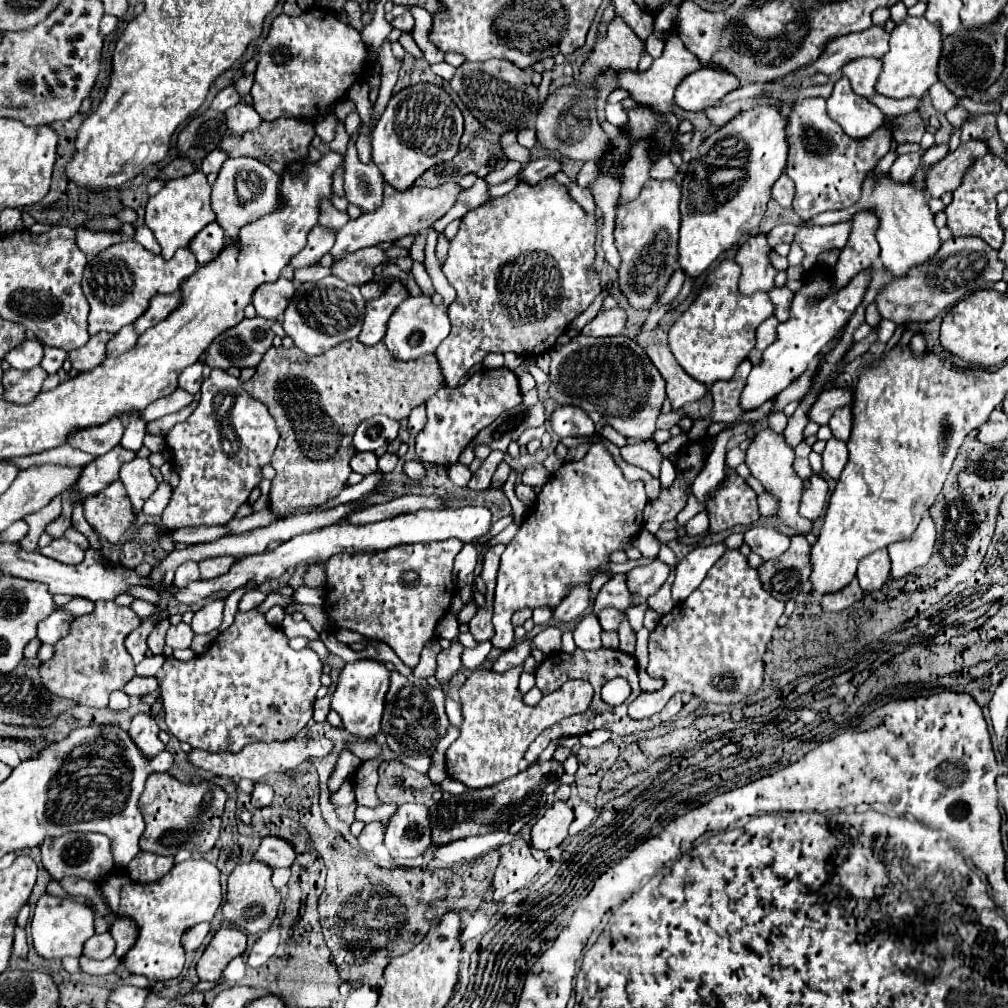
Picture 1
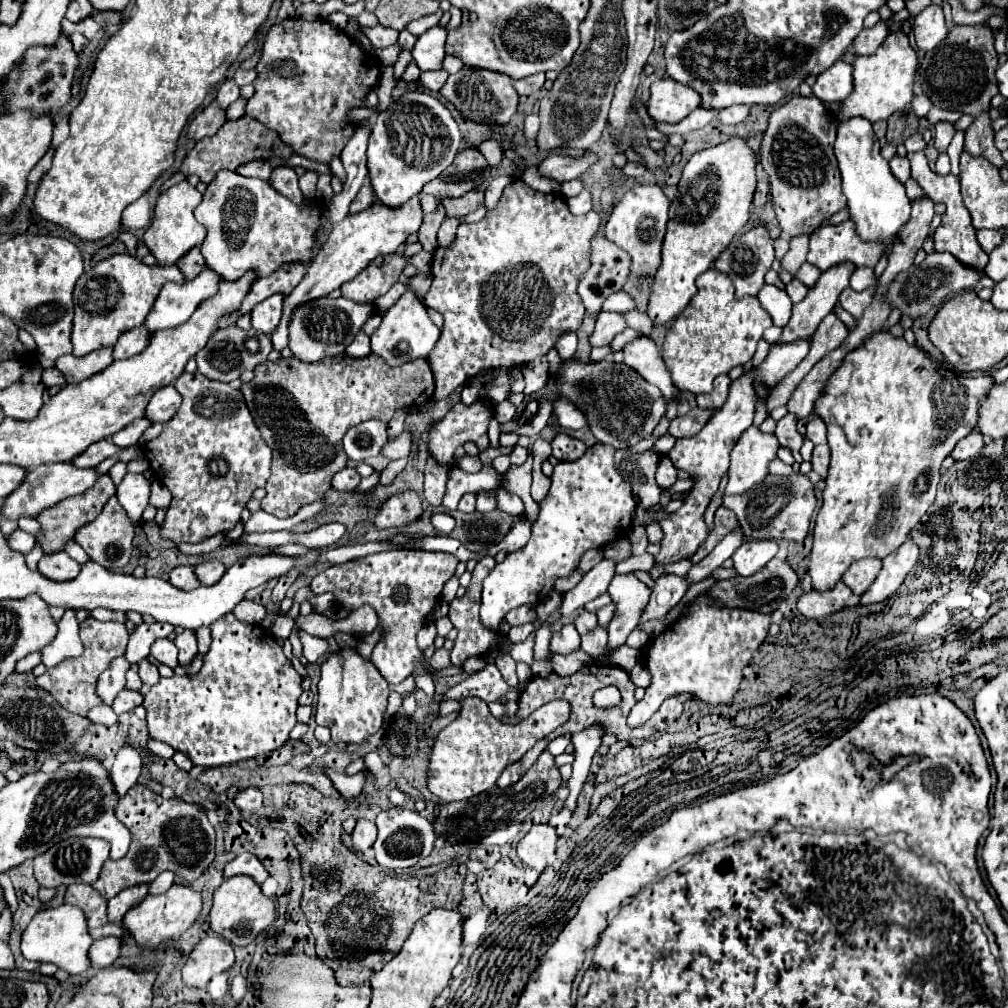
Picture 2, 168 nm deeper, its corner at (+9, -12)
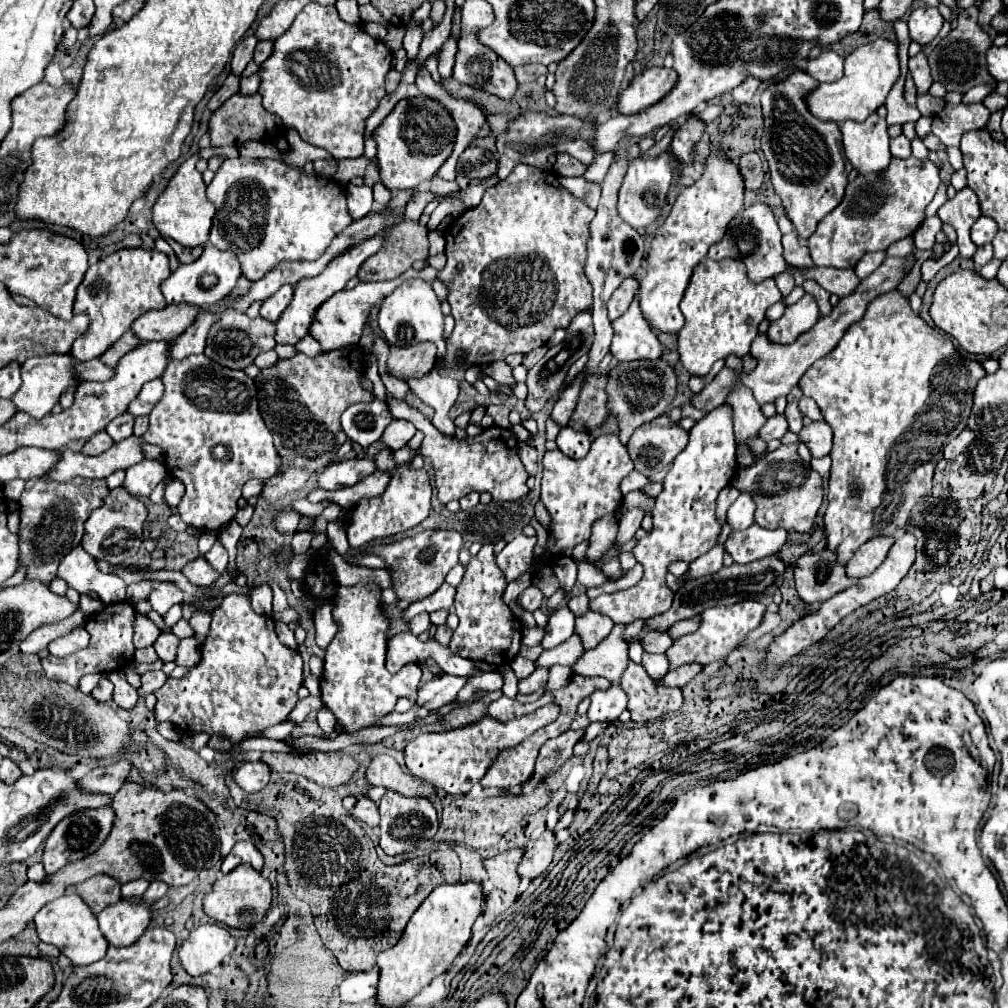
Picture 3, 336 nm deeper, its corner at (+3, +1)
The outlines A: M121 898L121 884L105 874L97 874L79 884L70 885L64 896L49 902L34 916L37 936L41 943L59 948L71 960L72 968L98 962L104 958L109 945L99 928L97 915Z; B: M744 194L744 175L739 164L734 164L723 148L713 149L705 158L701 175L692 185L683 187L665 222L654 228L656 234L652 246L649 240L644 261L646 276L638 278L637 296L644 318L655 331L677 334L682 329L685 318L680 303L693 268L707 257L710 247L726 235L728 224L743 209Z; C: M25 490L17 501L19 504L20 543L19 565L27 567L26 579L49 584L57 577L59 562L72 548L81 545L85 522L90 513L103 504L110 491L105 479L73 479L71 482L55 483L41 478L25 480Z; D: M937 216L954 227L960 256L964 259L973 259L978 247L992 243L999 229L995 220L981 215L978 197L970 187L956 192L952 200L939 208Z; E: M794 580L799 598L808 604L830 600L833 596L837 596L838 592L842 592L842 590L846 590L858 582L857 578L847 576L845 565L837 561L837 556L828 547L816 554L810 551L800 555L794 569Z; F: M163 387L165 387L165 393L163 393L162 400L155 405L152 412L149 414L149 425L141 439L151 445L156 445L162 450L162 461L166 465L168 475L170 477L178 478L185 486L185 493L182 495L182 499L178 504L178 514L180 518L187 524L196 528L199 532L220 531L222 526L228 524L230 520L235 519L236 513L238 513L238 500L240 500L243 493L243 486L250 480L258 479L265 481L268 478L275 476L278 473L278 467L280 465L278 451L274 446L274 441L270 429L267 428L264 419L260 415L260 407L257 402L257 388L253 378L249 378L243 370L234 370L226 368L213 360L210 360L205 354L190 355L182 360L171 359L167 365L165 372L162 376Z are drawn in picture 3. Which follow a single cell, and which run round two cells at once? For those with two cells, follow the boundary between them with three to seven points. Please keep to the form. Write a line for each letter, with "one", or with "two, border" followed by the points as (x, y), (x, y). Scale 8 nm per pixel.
A: two, border (65, 895), (70, 893), (77, 894), (96, 915)
B: one
C: one
D: two, border (980, 214), (970, 228), (970, 238), (978, 246)
E: one
F: one

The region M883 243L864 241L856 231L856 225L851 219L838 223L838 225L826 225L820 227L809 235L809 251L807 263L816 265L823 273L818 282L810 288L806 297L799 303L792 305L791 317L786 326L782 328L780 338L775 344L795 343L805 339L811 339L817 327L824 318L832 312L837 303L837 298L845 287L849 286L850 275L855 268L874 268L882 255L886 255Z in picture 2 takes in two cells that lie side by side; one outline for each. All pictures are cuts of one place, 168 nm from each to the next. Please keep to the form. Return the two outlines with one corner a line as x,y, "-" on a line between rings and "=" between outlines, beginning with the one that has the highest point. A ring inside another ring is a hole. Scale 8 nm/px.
851,219
838,223
838,225
826,225
820,227
809,235
809,251
807,263
816,265
820,271
827,272
827,269
835,268
839,264
855,265
855,268
874,268
880,261
882,255
886,255
883,243
875,241
864,241
856,231
856,225
=
839,264
823,272
806,297
792,305
791,317
775,344
811,339
817,327
832,312
842,290
849,286
852,271
855,271
855,265

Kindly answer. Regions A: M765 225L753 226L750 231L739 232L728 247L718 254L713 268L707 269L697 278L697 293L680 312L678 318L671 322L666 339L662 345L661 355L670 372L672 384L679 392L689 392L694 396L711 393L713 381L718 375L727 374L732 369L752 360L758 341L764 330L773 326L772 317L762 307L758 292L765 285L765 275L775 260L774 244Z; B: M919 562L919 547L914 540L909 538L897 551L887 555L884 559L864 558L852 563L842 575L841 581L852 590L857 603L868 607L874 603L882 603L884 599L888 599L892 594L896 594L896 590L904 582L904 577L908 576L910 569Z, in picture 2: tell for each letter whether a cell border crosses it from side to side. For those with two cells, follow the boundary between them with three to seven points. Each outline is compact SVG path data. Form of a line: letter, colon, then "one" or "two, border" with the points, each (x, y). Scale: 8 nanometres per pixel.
A: two, border (712, 268), (723, 272), (731, 280), (736, 297), (745, 294), (756, 296)
B: two, border (881, 560), (881, 569), (858, 599)

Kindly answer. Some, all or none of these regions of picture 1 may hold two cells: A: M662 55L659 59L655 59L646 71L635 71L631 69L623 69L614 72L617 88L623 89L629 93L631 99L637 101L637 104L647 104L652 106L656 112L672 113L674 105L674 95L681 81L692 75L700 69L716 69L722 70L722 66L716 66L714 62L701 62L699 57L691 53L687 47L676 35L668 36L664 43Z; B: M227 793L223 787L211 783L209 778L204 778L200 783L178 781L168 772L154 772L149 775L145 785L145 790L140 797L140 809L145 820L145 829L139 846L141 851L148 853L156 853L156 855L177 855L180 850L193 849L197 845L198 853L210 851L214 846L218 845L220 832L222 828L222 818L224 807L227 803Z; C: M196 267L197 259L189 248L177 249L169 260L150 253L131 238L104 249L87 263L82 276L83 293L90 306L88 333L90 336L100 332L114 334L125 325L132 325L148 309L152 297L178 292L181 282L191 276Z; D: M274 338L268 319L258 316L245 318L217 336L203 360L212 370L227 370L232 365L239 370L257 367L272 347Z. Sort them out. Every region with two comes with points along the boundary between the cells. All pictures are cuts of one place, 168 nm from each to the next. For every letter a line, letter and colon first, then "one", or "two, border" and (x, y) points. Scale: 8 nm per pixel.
A: one
B: one
C: one
D: one

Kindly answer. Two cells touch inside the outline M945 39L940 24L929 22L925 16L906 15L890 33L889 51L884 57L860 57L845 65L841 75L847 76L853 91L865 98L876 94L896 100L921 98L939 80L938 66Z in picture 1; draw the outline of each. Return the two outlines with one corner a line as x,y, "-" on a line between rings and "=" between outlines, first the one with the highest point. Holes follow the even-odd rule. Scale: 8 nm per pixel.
906,15
890,33
889,51
880,60
882,73
877,81
878,94
892,99
921,98
939,80
938,66
944,53
944,40
941,25
929,22
925,16
=
860,57
845,65
841,75
847,76
857,95
868,98
878,94
876,86
882,69
880,58

